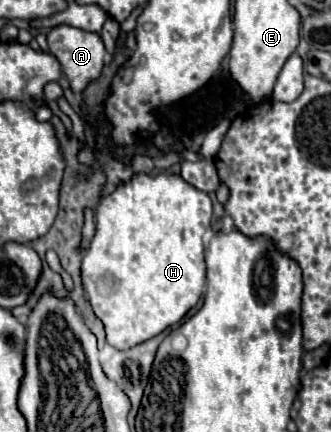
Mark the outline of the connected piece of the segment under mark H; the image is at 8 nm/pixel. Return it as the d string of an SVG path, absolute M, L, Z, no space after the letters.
M139 174L105 196L95 210L95 236L81 258L81 280L93 314L105 326L107 342L117 350L133 348L177 324L201 298L205 284L203 234L211 226L211 200L181 176Z

